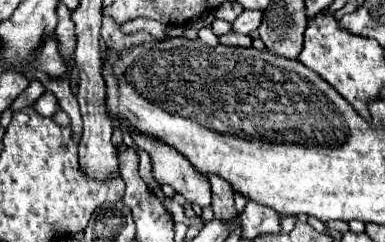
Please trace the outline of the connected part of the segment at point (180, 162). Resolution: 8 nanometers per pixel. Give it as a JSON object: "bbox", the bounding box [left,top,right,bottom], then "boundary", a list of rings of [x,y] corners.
{"bbox":[132,134,212,208],"boundary":[[[132,134],[136,146],[146,150],[152,158],[152,172],[160,184],[170,184],[178,194],[182,194],[190,204],[198,204],[200,208],[210,206],[212,190],[210,182],[204,174],[200,174],[188,160],[164,142],[156,138],[146,138],[144,134]]]}

